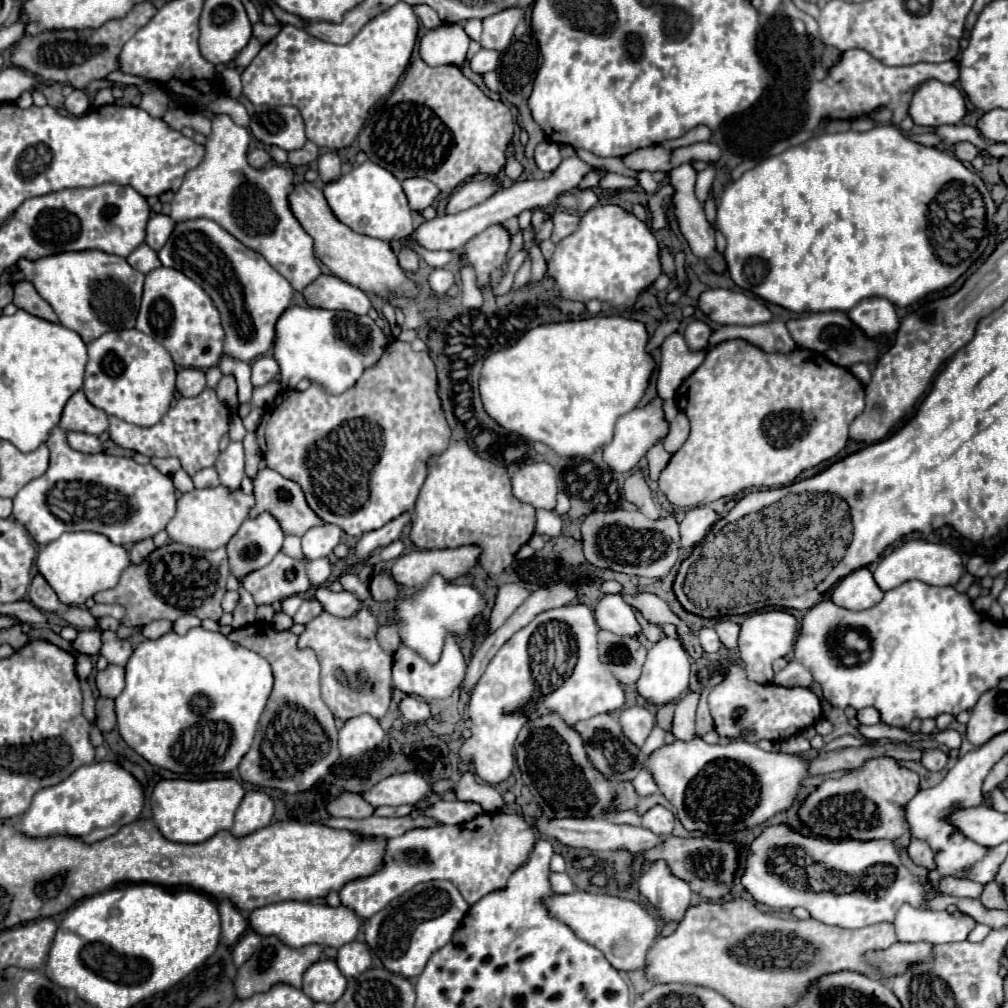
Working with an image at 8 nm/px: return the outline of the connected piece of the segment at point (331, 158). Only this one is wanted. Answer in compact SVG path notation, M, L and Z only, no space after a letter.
M329 152L329 154L323 154L317 162L317 172L323 180L323 184L329 184L329 182L335 182L339 176L341 176L341 160L337 154Z

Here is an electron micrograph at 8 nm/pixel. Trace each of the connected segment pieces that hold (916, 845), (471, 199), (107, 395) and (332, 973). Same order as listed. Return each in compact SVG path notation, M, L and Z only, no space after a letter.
M913 838L911 844L909 844L909 856L911 856L913 864L933 870L933 852L931 852L931 848L925 842Z
M497 178L469 180L453 192L449 206L447 206L447 214L457 214L471 206L477 206L477 204L485 202L487 198L491 198L499 188L501 188L501 182Z
M139 330L107 332L89 344L83 392L93 406L137 426L157 424L169 410L175 392L175 364L171 354Z
M335 960L315 962L303 976L303 992L309 994L313 1002L337 1002L347 988L345 976L339 972Z

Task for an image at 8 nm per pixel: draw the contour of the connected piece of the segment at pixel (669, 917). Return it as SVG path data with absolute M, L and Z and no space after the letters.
M663 860L647 862L639 880L639 892L659 912L663 924L681 922L685 910L691 906L691 888L681 878L673 876Z

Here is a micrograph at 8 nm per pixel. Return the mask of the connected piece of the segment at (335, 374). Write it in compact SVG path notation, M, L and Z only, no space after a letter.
M289 306L277 322L273 358L281 368L281 388L293 390L303 378L319 384L327 394L343 394L353 388L367 368L373 368L385 354L389 340L373 318L307 306Z

